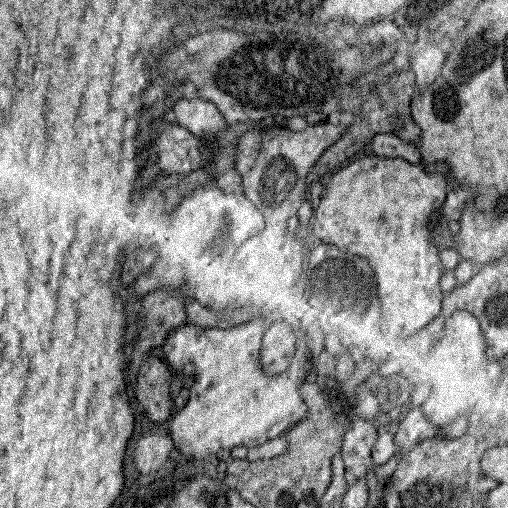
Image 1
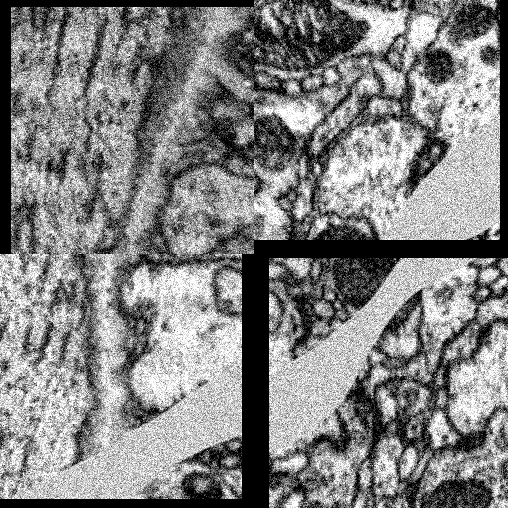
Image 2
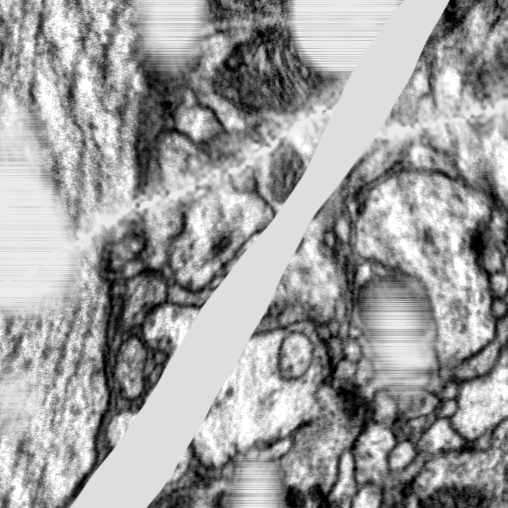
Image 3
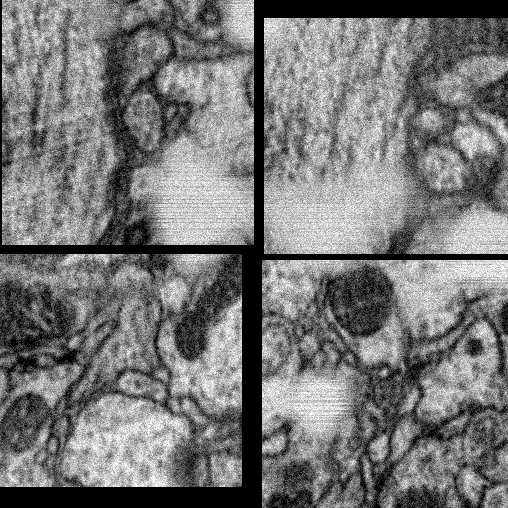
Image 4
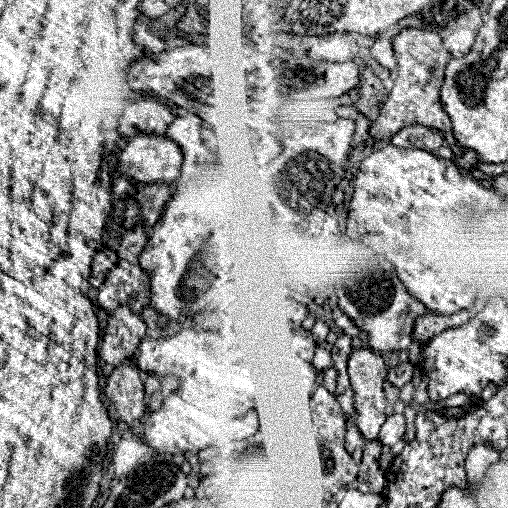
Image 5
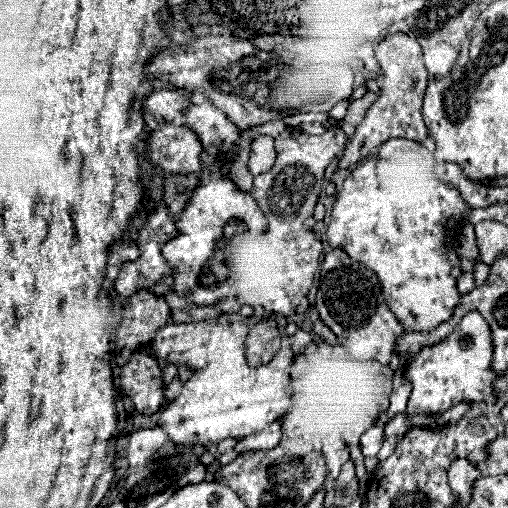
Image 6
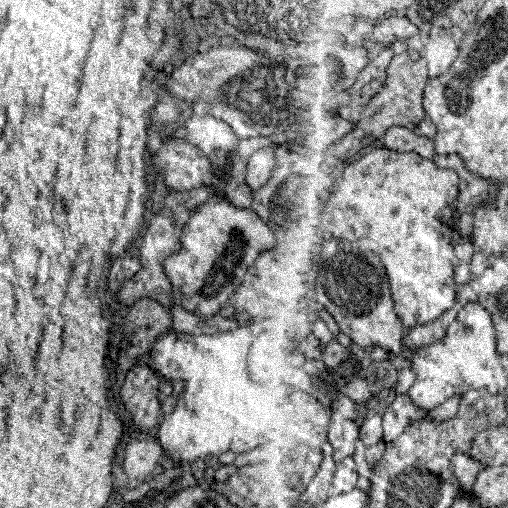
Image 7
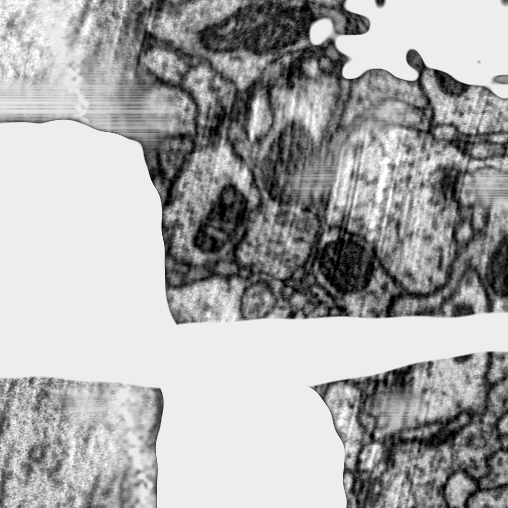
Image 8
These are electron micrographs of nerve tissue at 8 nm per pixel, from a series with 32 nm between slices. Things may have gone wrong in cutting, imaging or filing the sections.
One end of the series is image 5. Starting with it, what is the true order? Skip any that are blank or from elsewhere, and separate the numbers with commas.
5, 8, 6, 4, 7, 1, 3, 2

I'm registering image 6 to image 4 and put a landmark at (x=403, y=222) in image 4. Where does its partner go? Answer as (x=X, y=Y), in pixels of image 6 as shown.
(x=139, y=204)

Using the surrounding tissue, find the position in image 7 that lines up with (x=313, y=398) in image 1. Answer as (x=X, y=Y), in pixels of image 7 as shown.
(x=300, y=380)

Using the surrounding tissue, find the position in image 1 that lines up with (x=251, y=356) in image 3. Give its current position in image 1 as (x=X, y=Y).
(x=231, y=349)

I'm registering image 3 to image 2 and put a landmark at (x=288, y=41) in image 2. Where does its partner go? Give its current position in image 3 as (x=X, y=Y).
(x=281, y=81)

